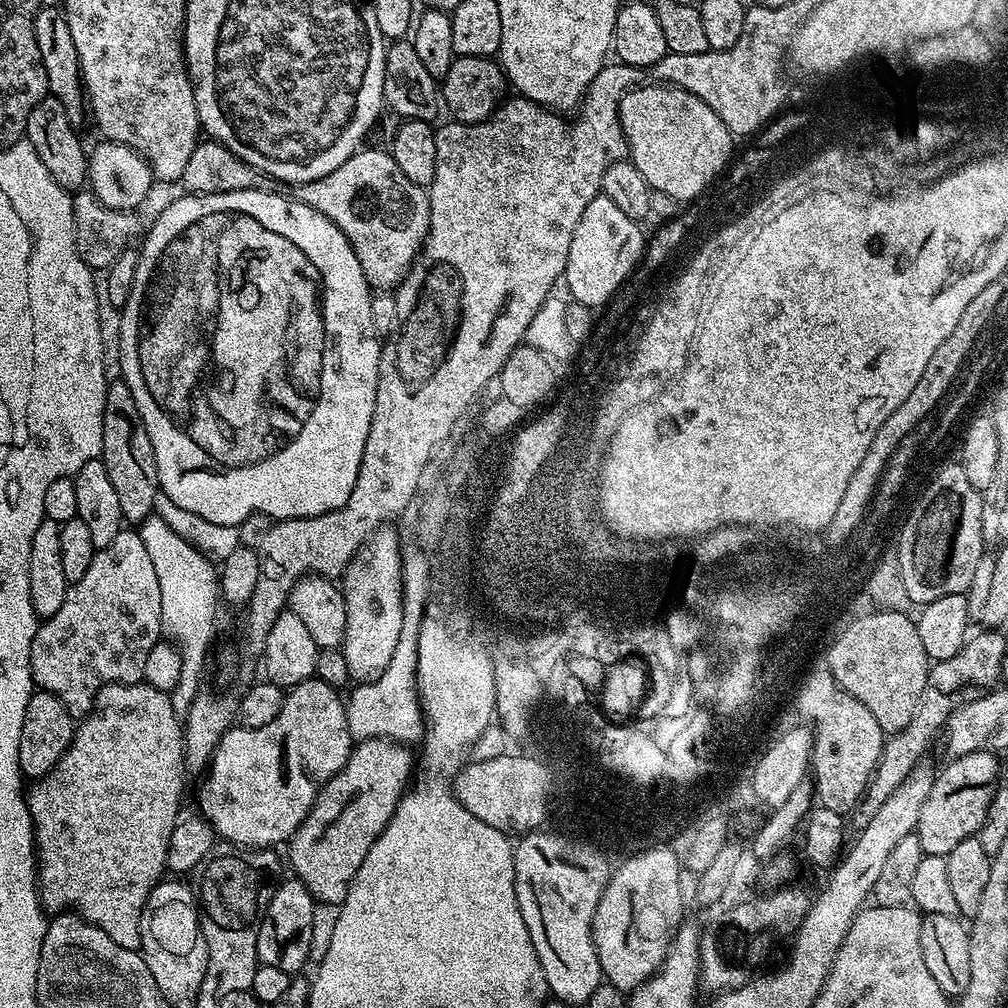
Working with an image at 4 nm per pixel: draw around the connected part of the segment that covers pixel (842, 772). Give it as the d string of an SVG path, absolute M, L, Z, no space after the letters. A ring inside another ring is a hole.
M827 676L805 679L802 684L796 708L805 716L805 721L816 720L810 757L810 776L811 779L812 776L816 779L815 795L821 805L827 806L833 803L832 791L845 792L846 795L855 797L876 771L886 734L878 726L874 714L870 714L862 702L840 689Z

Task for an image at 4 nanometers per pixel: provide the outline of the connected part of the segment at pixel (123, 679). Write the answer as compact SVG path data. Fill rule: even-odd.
M121 530L118 538L114 538L114 542L110 542L110 546L98 548L94 554L94 562L90 562L90 566L86 569L86 574L82 574L82 578L78 578L78 582L68 585L66 590L66 598L62 598L62 606L58 609L58 614L47 617L37 627L34 634L34 642L30 646L30 670L32 671L33 685L41 692L49 692L54 694L68 708L68 712L74 718L83 718L92 711L93 704L96 703L96 694L106 684L138 684L144 679L144 671L146 670L146 658L150 655L156 644L162 640L160 627L162 626L162 586L158 586L158 577L154 571L153 563L149 557L149 553L145 549L145 543L142 542L139 531Z

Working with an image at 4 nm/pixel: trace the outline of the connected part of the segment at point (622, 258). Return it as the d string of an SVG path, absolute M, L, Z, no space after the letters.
M603 194L595 196L590 206L586 206L578 230L574 230L574 242L570 242L570 254L562 277L563 283L568 283L568 292L575 303L595 310L599 304L599 308L607 305L624 287L645 253L646 236L640 233L640 227Z

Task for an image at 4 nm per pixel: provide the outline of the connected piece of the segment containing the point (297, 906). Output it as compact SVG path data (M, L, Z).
M295 878L285 879L277 883L276 893L270 898L268 909L260 917L260 929L258 930L258 946L256 947L256 959L266 966L278 966L278 970L289 974L296 974L300 967L308 964L310 954L310 929L314 926L314 910L317 901L312 899L310 890L304 883Z

